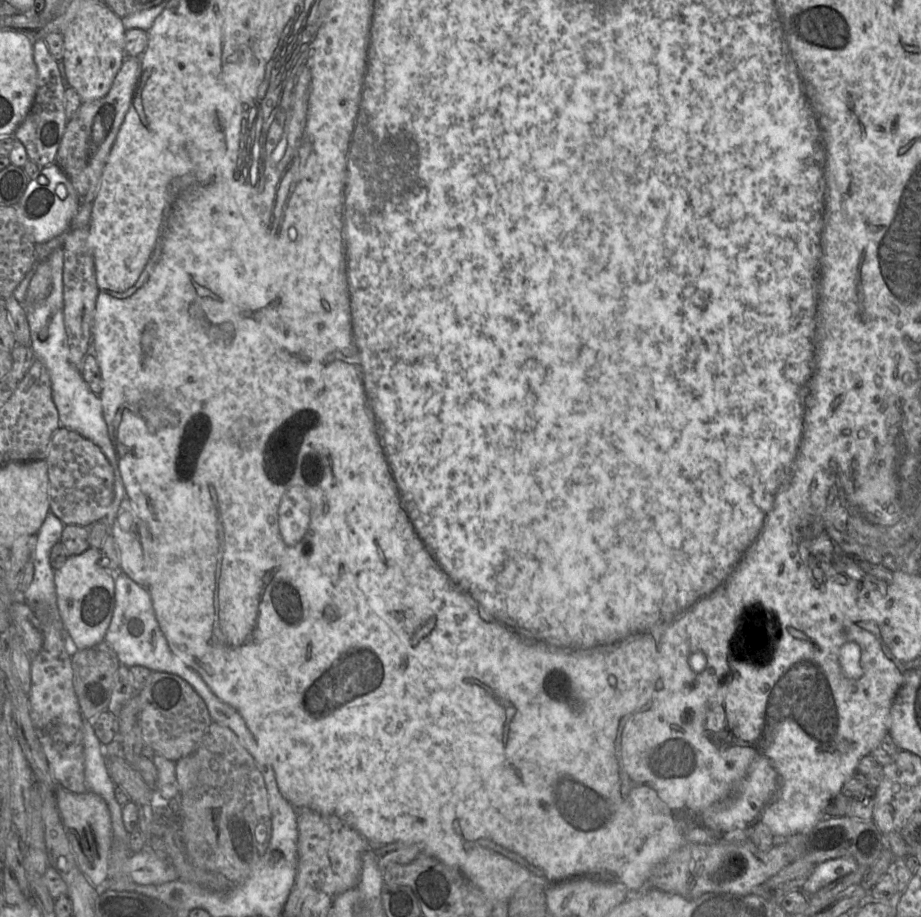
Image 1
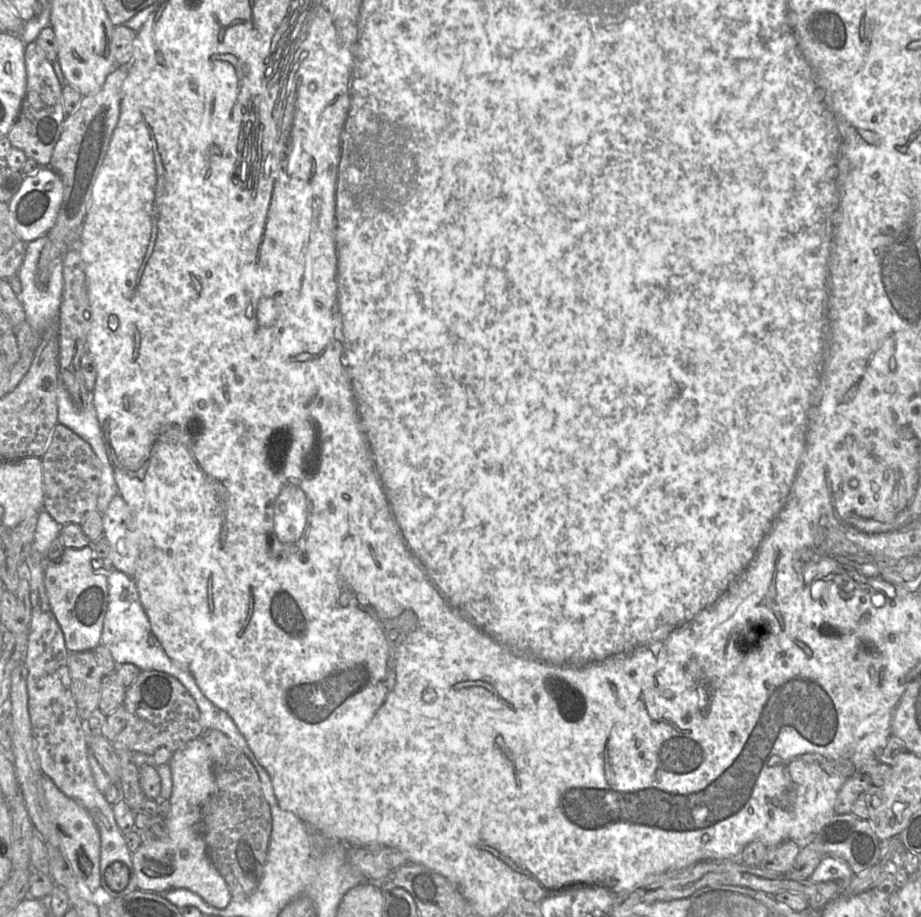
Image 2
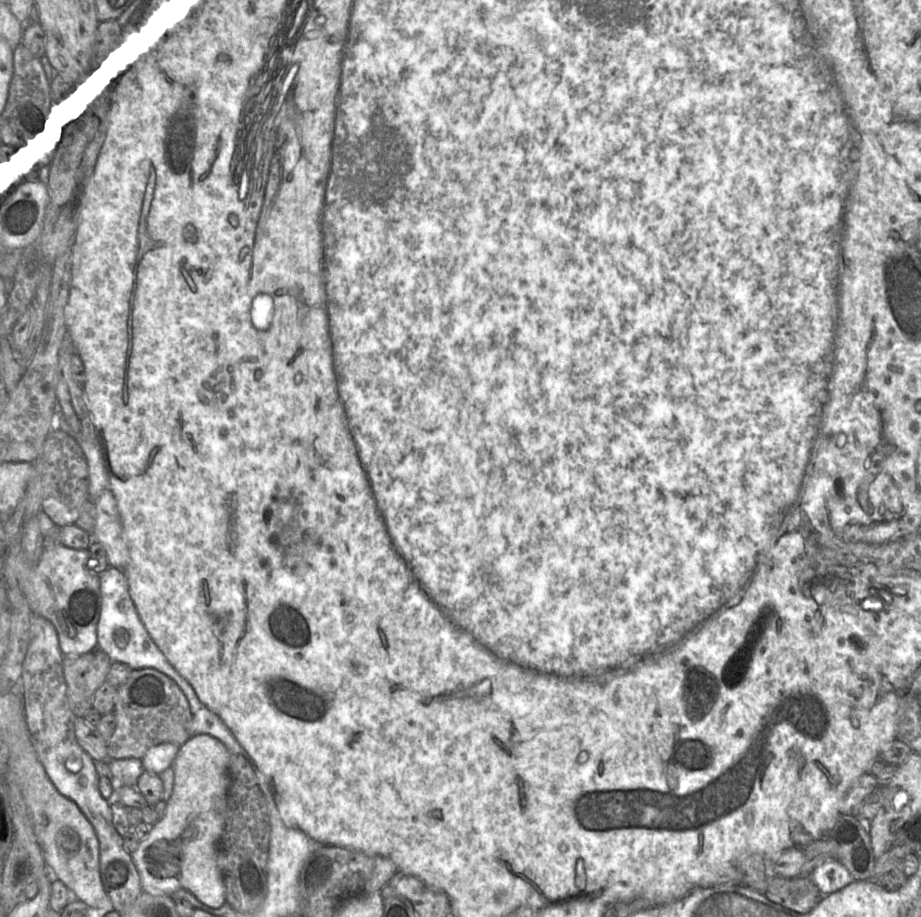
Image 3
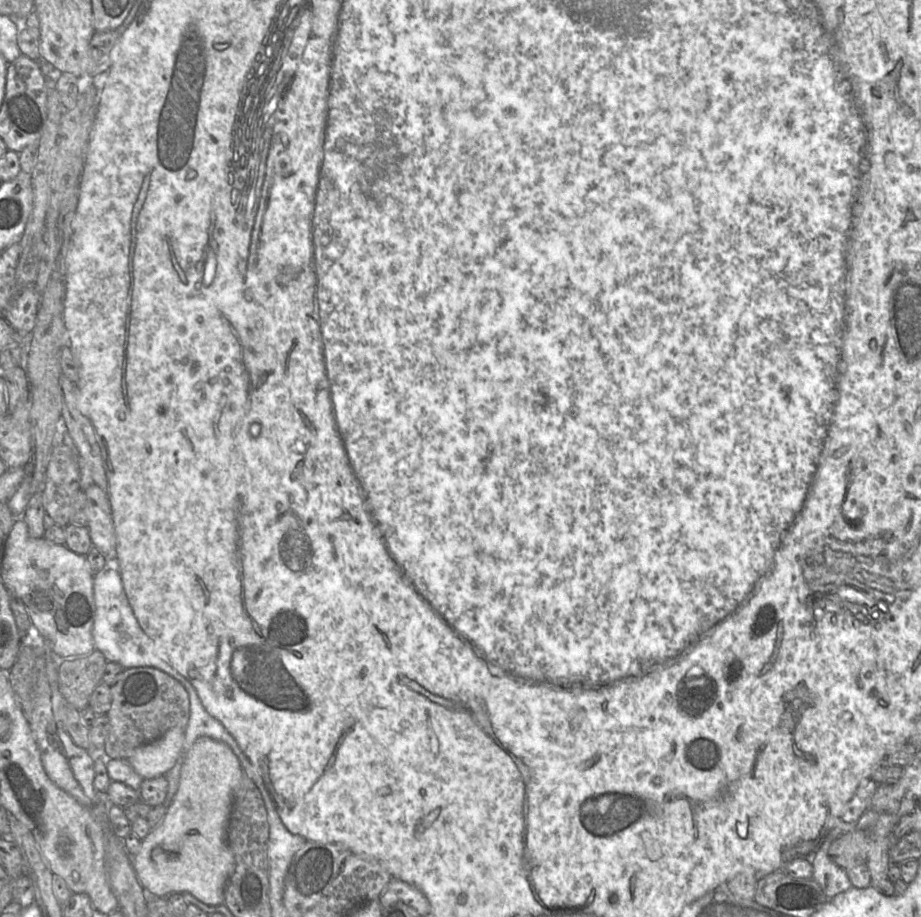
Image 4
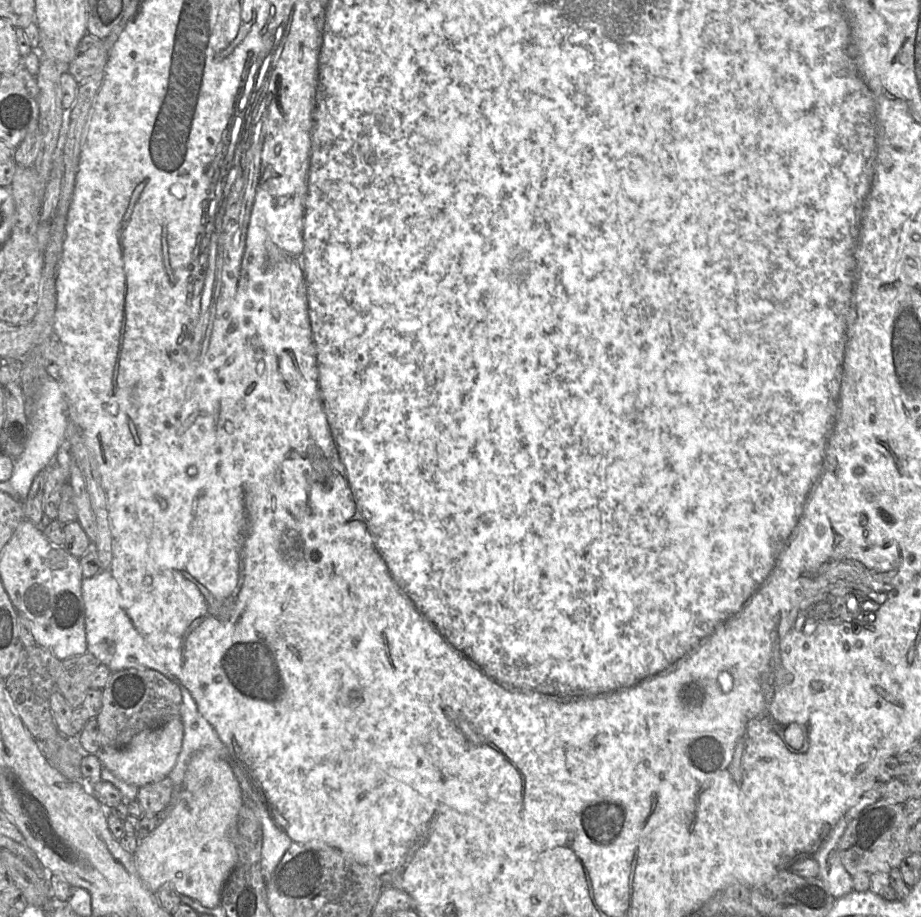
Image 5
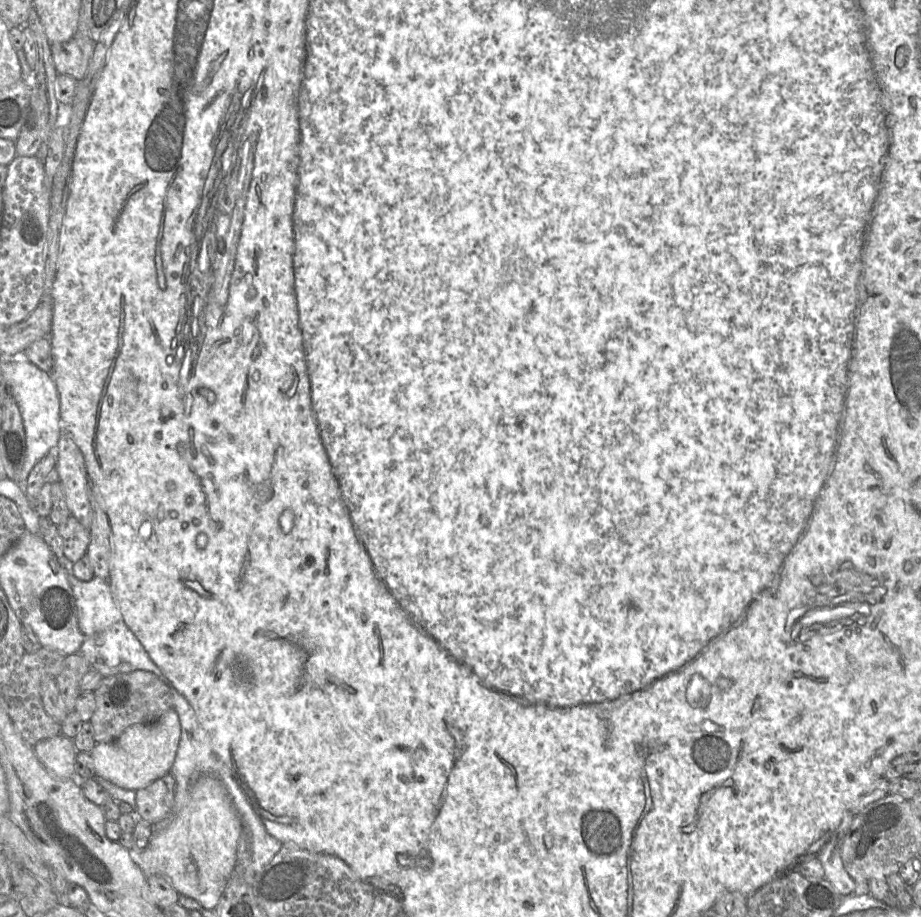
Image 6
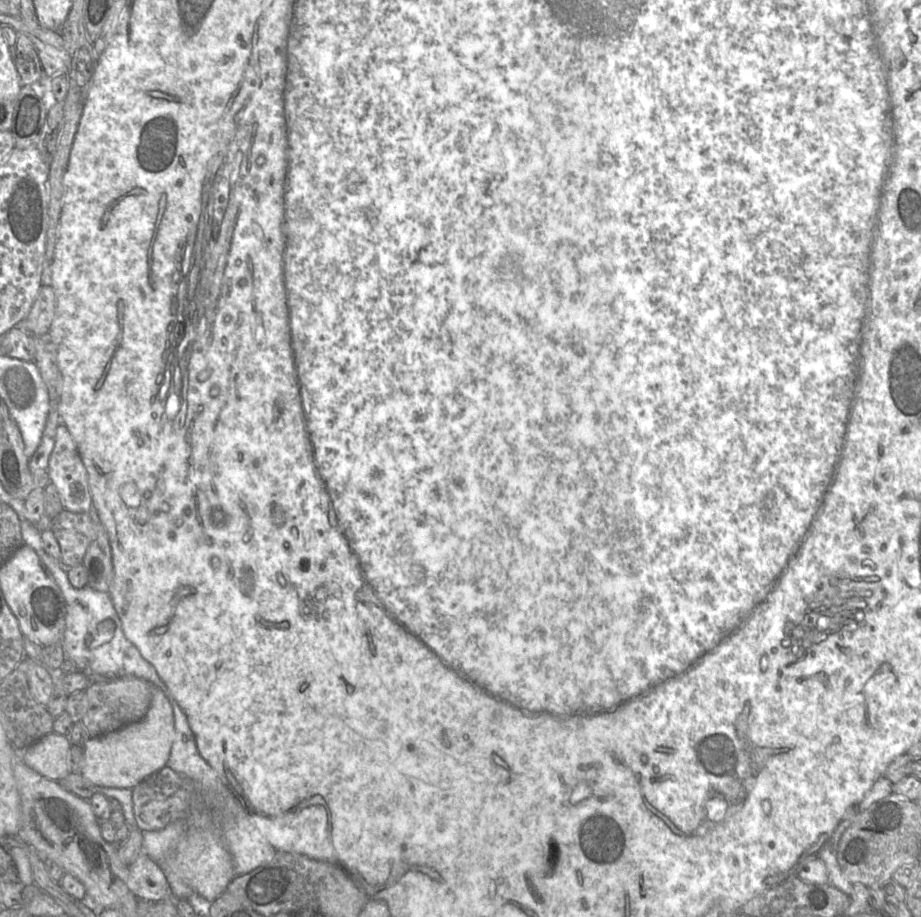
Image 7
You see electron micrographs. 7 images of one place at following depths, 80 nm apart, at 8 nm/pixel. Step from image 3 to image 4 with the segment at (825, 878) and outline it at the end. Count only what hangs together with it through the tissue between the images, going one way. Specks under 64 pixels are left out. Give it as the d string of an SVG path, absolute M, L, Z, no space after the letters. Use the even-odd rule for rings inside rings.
M840 821L825 834L812 853L812 879L820 885L828 899L847 891L852 886L846 871L830 859L828 849L834 840L853 828L854 823Z

